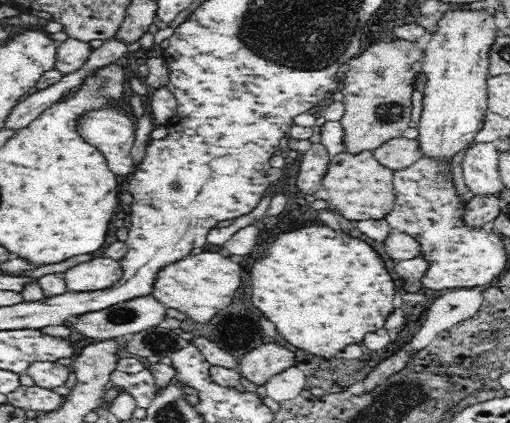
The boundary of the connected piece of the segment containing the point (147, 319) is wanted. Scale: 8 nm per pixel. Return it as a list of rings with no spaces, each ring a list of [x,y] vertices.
[[[146,295],[146,297],[136,297],[136,299],[116,303],[102,311],[90,311],[90,313],[78,315],[76,316],[78,321],[73,326],[76,328],[77,334],[80,333],[82,336],[91,337],[93,340],[110,340],[156,327],[165,319],[165,316],[164,304],[160,303],[153,295]]]

